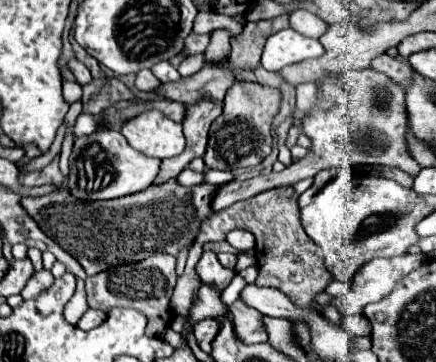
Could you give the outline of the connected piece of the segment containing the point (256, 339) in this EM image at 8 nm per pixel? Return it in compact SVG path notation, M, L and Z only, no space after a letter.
M237 299L231 305L231 319L237 331L237 337L243 343L265 343L267 341L263 315L257 309L249 307L243 299Z

